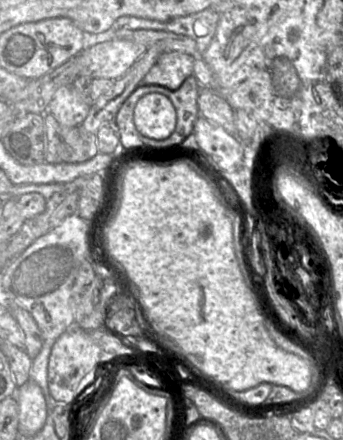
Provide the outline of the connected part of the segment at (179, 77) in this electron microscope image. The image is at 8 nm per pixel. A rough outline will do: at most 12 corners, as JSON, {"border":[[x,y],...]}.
{"border":[[161,53],[141,85],[177,90],[195,57]]}

